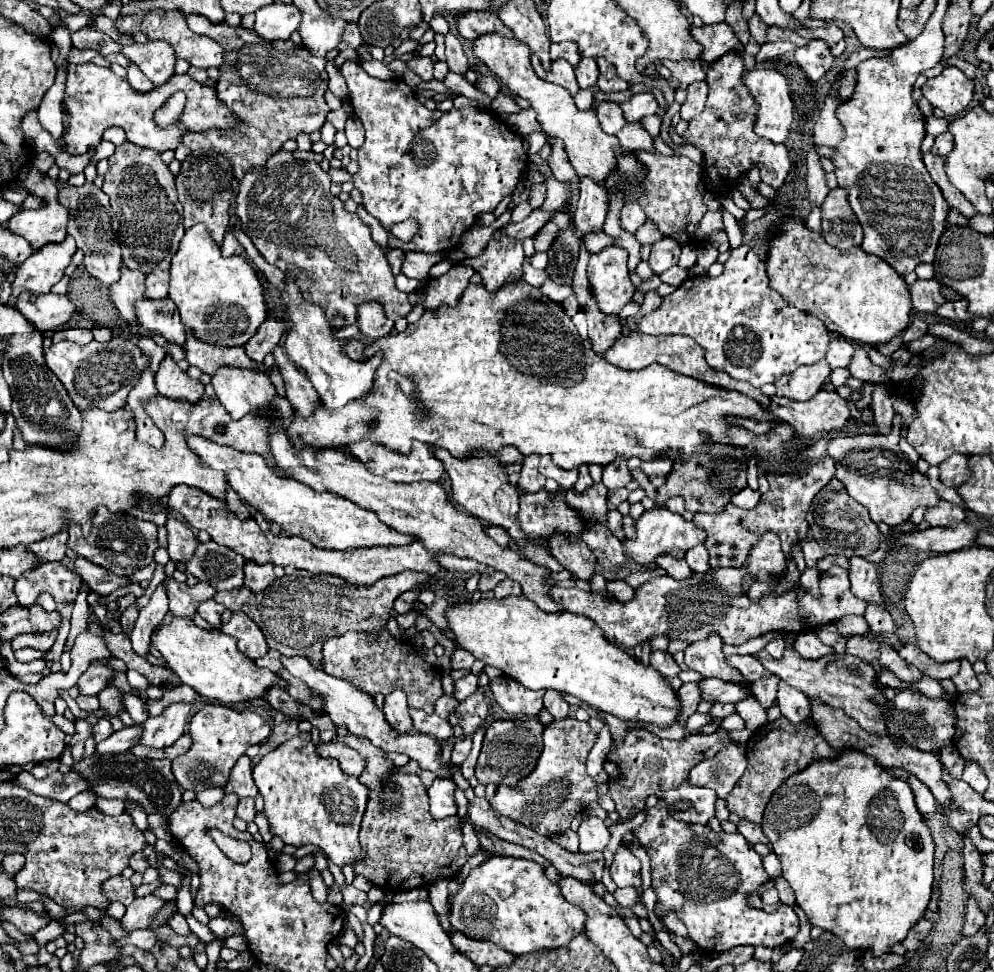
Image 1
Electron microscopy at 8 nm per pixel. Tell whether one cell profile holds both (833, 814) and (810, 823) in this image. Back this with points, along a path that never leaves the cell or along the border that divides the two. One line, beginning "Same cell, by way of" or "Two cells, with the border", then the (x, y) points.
Same cell, by way of (822, 822)

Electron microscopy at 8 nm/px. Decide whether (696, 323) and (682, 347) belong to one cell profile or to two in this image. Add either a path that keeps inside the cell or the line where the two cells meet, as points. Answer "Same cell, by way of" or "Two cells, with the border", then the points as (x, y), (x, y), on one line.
Two cells, with the border (640, 333), (655, 336), (678, 334), (689, 337), (703, 348), (705, 360), (711, 368), (726, 372), (735, 380), (745, 381), (753, 385)

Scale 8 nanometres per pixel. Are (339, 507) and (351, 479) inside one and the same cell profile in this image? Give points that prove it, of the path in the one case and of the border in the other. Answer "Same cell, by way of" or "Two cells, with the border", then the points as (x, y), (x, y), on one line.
Two cells, with the border (306, 485), (313, 488), (315, 492), (332, 492), (337, 496), (345, 497), (347, 500), (358, 504), (361, 508), (375, 512), (378, 518)

